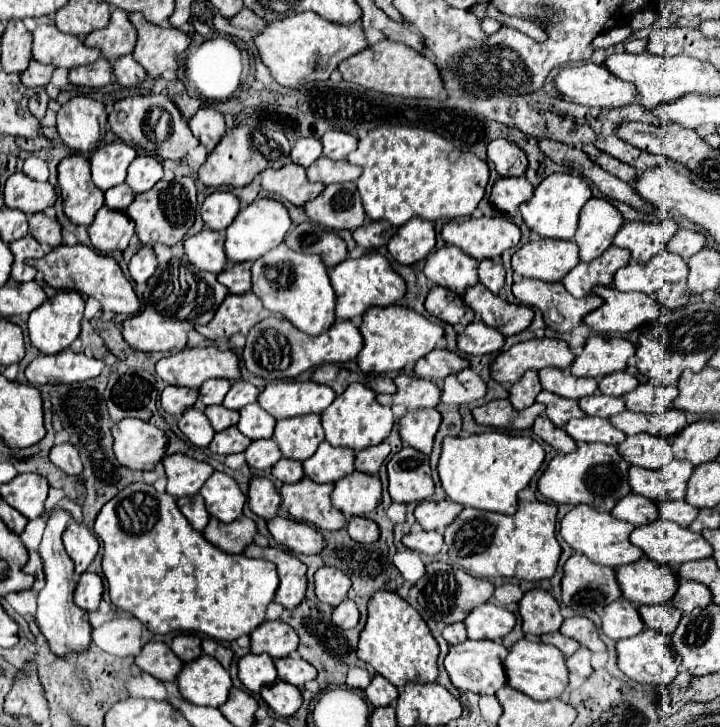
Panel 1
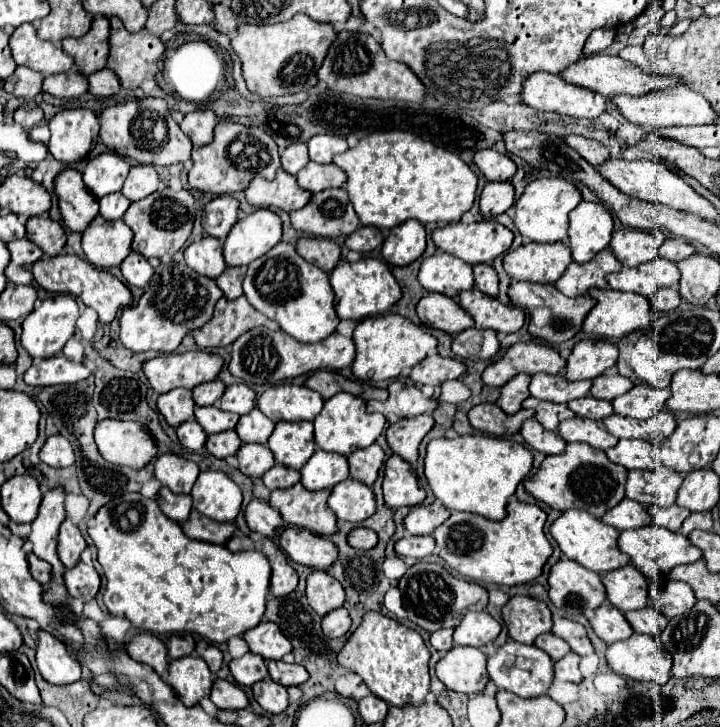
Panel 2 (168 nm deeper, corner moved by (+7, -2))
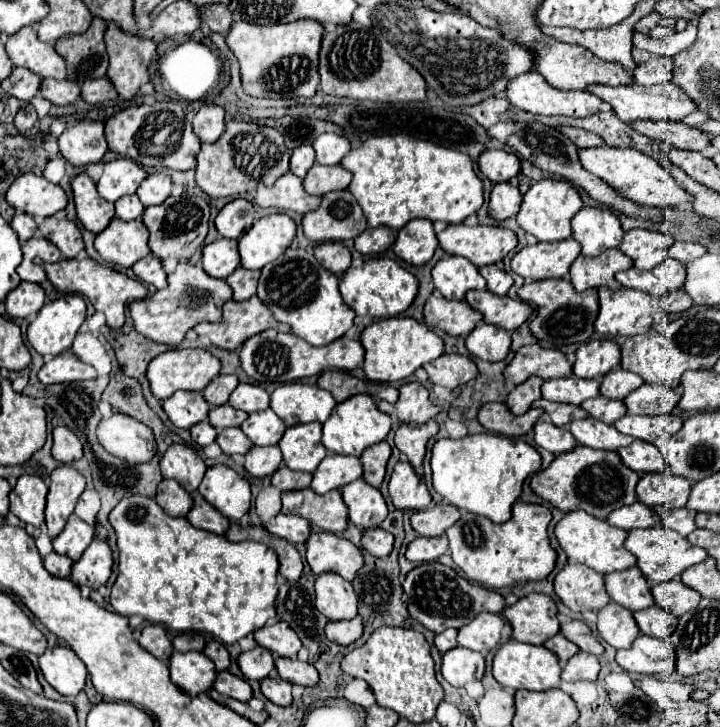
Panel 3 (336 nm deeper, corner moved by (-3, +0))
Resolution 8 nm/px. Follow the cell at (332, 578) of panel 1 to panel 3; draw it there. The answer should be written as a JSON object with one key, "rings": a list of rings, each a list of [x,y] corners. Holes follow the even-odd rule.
{"rings":[[[320,574],[316,580],[316,608],[328,620],[350,620],[356,616],[356,594],[348,580],[336,574]]]}

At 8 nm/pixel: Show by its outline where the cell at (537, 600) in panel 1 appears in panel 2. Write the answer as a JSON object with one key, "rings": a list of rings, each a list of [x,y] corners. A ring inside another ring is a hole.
{"rings":[[[514,596],[502,608],[502,620],[512,640],[532,644],[536,636],[552,630],[552,614],[540,600],[528,596]]]}

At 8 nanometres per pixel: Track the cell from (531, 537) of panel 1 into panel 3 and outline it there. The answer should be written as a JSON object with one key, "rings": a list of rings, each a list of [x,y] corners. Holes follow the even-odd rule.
{"rings":[[[520,500],[512,508],[512,518],[504,524],[496,524],[486,516],[462,512],[460,520],[446,530],[452,560],[466,572],[470,580],[492,588],[512,586],[520,580],[544,580],[556,564],[556,550],[550,546],[548,538],[550,520],[552,514],[548,506]]]}

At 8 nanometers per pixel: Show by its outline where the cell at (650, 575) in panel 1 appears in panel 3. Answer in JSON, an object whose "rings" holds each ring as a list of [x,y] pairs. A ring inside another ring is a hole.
{"rings":[[[638,566],[608,574],[606,576],[606,590],[616,604],[620,604],[632,612],[654,604],[654,596],[650,592],[648,580],[644,578],[644,574],[640,572]]]}

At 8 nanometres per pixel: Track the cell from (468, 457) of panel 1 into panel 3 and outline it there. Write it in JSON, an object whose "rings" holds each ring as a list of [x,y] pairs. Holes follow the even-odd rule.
{"rings":[[[468,434],[464,438],[440,438],[432,448],[434,490],[450,504],[486,516],[496,524],[512,516],[512,504],[530,474],[540,470],[540,454],[526,442],[496,434]]]}

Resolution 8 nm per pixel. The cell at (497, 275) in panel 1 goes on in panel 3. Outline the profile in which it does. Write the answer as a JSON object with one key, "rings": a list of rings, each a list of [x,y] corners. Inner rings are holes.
{"rings":[[[490,264],[490,266],[482,266],[480,274],[486,278],[490,292],[494,292],[498,296],[508,294],[508,290],[512,286],[512,276],[508,272],[504,272],[502,268],[498,268],[496,264]]]}

